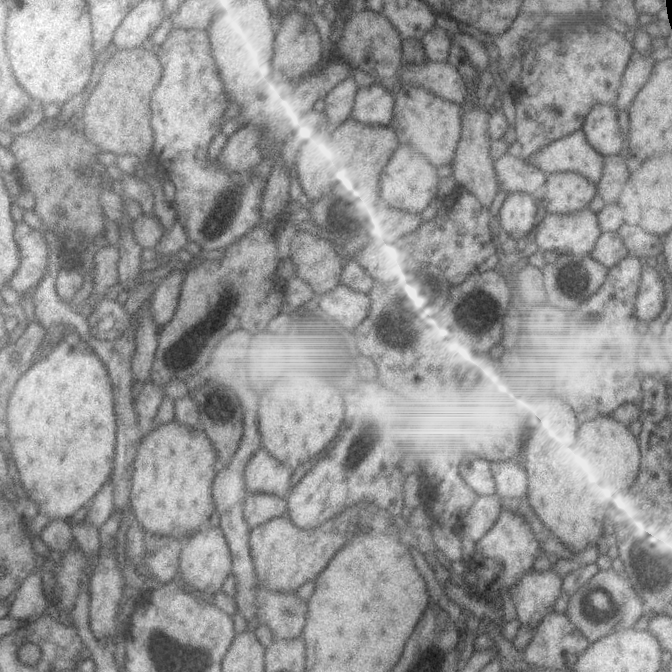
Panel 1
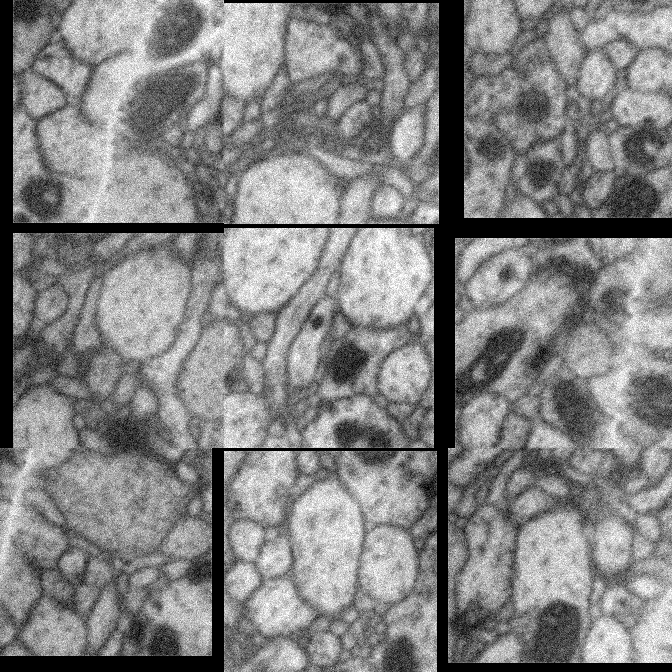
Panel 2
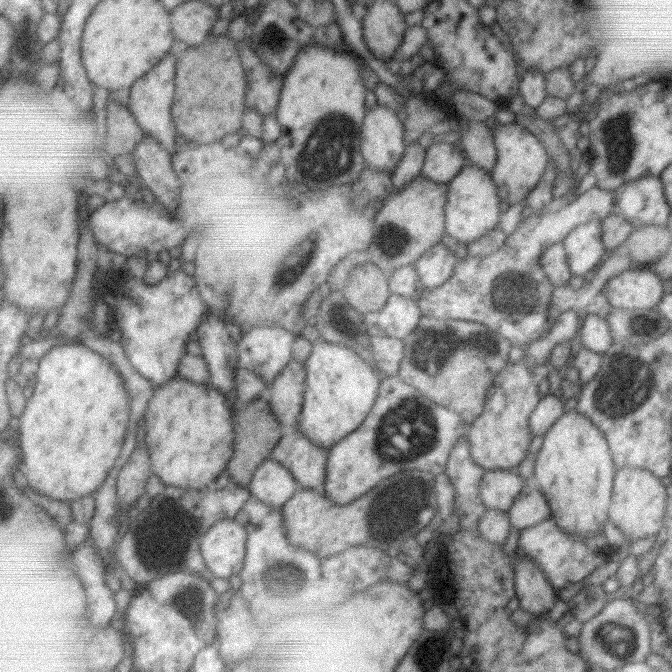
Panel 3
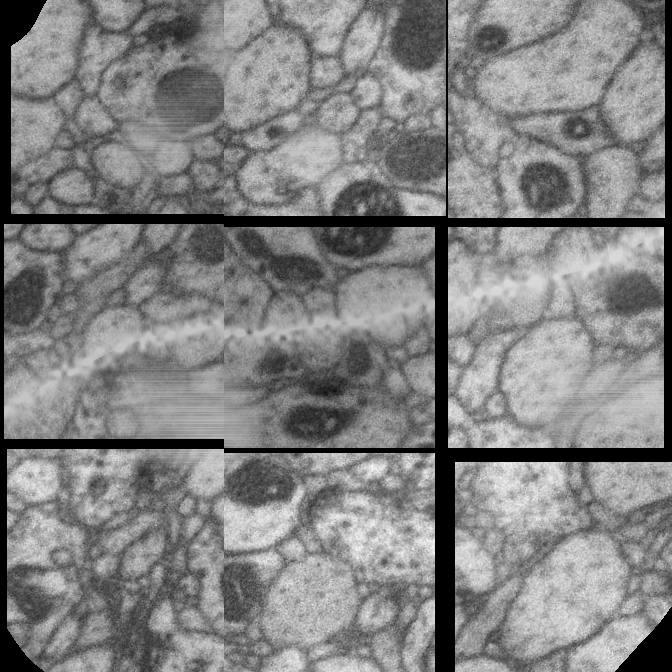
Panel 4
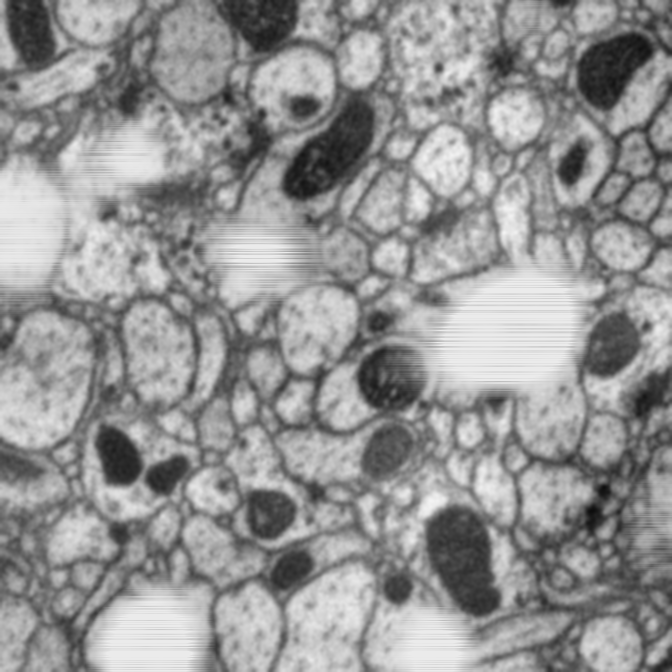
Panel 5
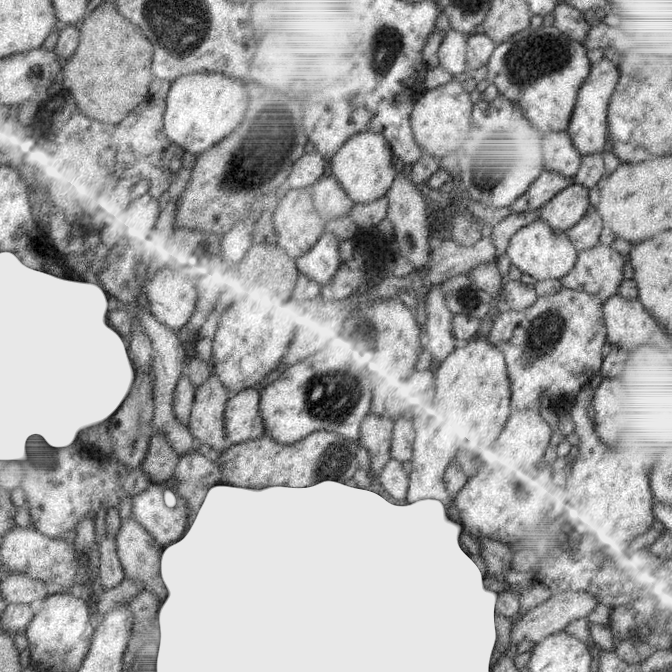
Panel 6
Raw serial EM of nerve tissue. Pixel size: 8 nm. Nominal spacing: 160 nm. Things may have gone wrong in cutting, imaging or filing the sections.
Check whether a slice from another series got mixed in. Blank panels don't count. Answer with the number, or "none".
none

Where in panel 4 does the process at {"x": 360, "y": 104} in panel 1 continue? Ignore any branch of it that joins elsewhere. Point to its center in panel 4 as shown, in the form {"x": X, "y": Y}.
{"x": 214, "y": 380}

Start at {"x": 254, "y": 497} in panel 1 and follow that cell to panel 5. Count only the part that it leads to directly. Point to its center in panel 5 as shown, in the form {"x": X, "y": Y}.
{"x": 246, "y": 405}

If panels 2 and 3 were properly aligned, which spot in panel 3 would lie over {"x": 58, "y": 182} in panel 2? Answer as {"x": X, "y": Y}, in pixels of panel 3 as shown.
{"x": 294, "y": 578}

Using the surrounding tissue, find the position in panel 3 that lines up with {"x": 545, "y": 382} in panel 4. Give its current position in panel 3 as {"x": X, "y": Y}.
{"x": 175, "y": 412}

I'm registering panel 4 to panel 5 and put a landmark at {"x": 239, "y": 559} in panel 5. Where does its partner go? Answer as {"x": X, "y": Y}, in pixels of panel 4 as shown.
{"x": 590, "y": 171}

